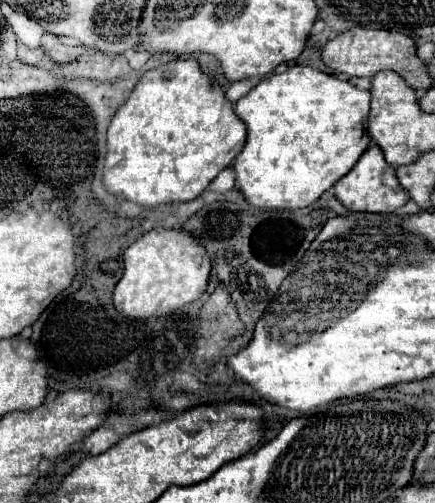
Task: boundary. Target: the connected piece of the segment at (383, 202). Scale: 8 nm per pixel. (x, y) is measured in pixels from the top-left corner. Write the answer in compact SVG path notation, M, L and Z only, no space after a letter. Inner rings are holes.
M369 144L369 148L361 154L357 164L351 168L349 174L345 174L335 186L335 198L351 212L377 212L377 214L391 214L397 208L401 208L409 196L401 188L401 184L395 178L395 168L389 166L383 158L383 152L377 144Z

